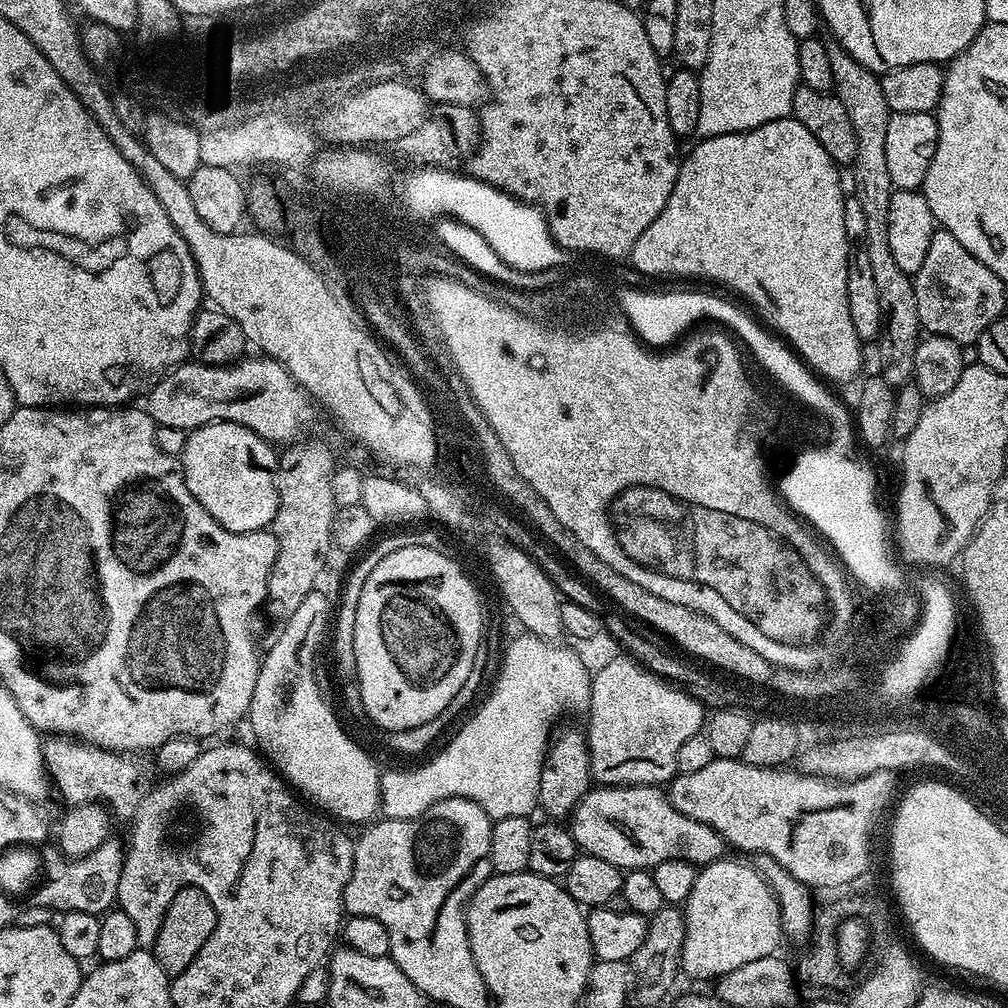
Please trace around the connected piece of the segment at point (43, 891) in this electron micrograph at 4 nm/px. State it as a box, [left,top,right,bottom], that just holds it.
[38,838,126,916]

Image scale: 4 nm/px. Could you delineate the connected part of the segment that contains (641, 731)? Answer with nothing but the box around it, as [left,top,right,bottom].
[588,658,706,788]

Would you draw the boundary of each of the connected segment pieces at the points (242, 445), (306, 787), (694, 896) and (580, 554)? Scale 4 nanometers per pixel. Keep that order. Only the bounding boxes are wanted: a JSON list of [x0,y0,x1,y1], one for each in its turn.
[[182,420,278,532],[246,590,381,822],[680,858,782,982],[455,383,774,686]]

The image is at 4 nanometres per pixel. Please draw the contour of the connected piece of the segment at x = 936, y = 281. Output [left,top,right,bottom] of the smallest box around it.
[912,227,1005,346]

